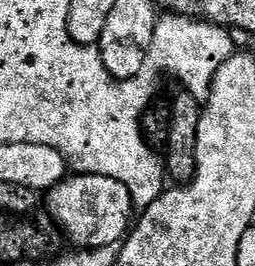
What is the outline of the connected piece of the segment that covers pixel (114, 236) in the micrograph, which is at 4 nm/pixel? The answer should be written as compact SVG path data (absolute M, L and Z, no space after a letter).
M81 173L76 176L66 176L64 181L48 190L50 215L57 220L58 227L77 244L74 246L78 250L108 249L116 246L130 232L131 222L135 217L135 206L127 187L123 187L119 179L107 179L94 173Z

